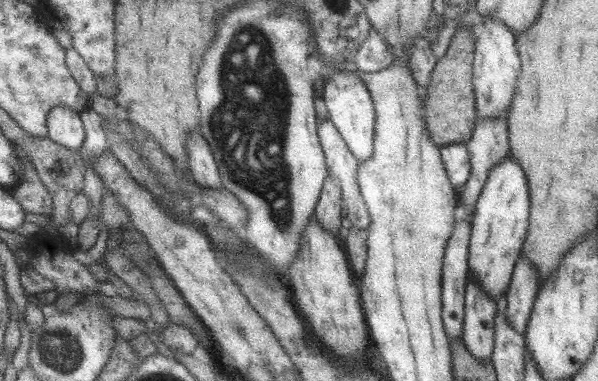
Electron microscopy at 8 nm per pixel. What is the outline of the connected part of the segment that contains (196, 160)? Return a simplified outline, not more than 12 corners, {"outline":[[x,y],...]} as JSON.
{"outline":[[202,131],[193,132],[193,179],[225,188],[220,163]]}

